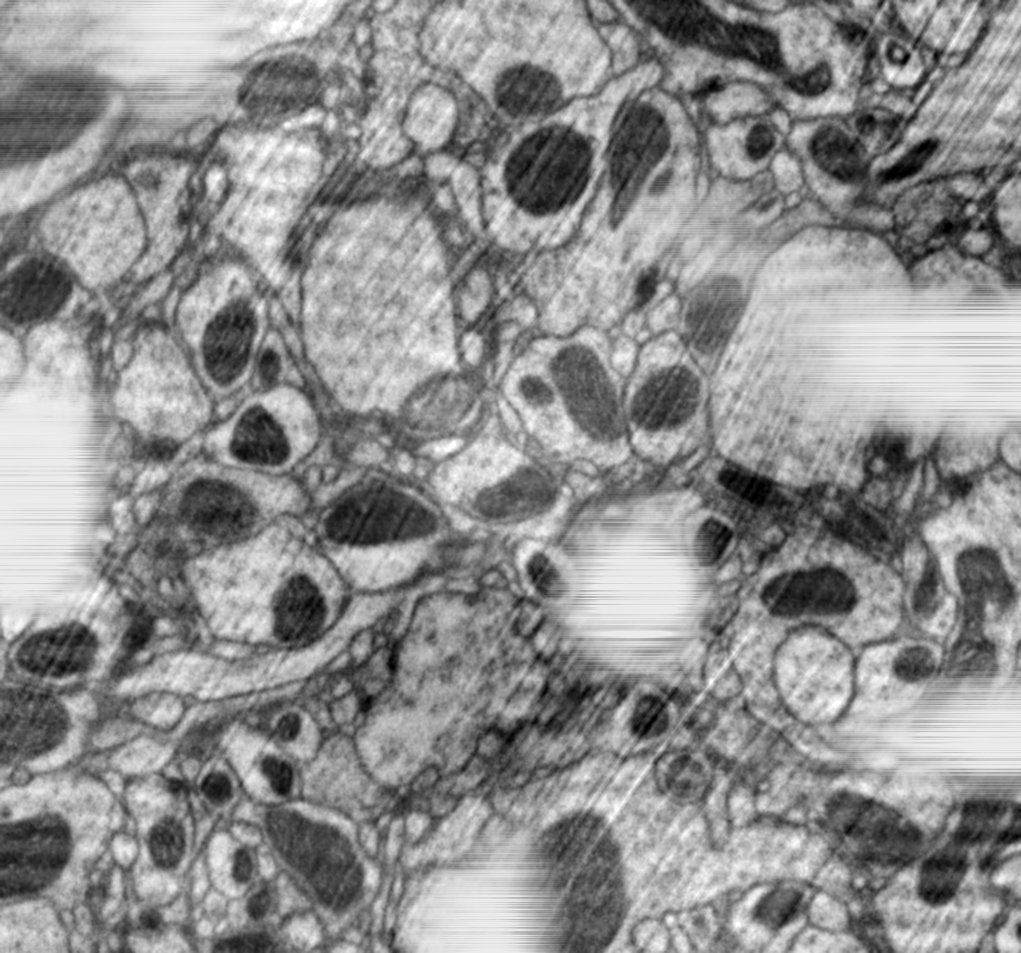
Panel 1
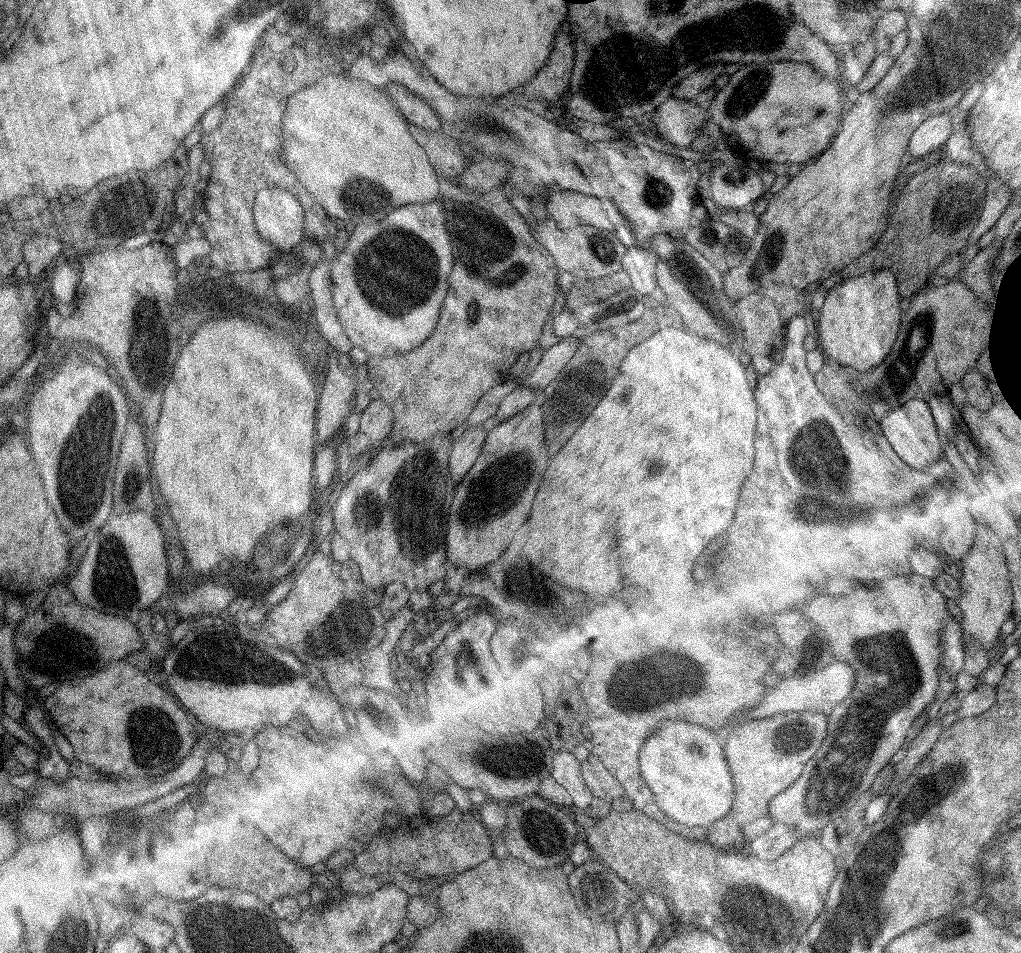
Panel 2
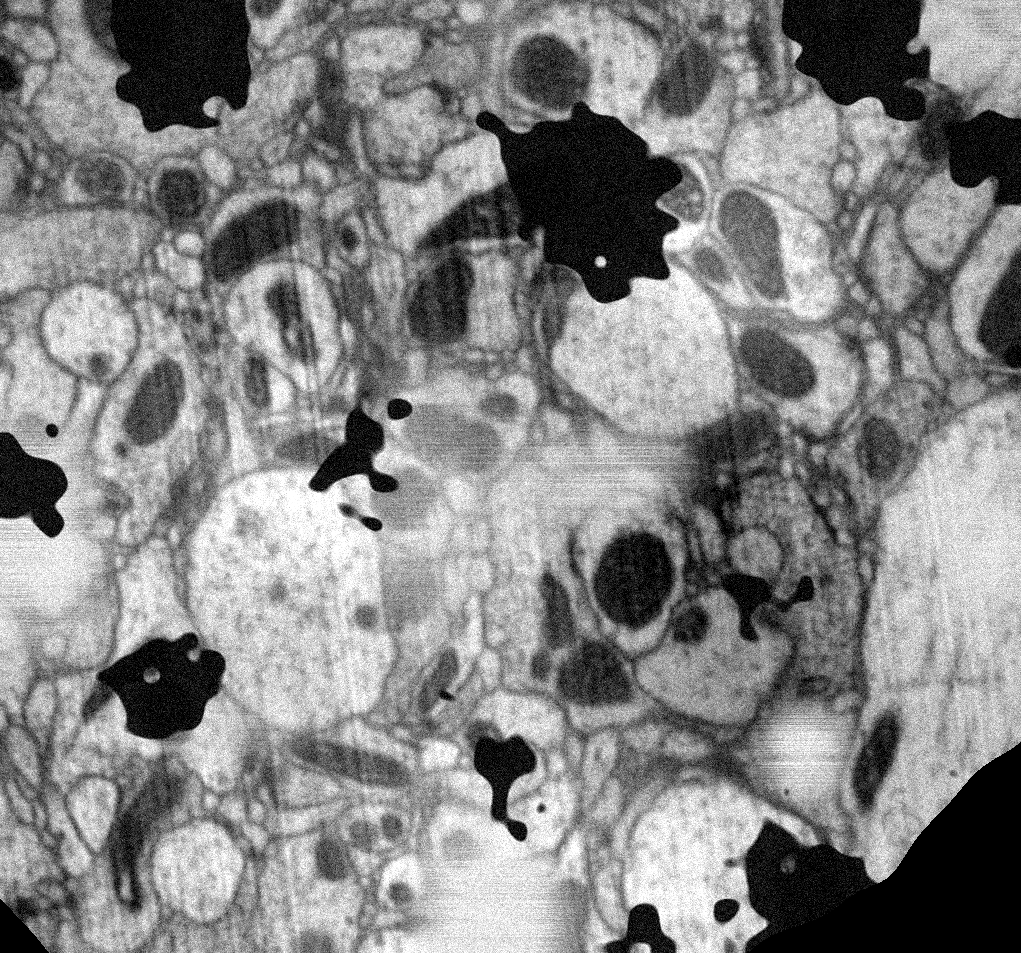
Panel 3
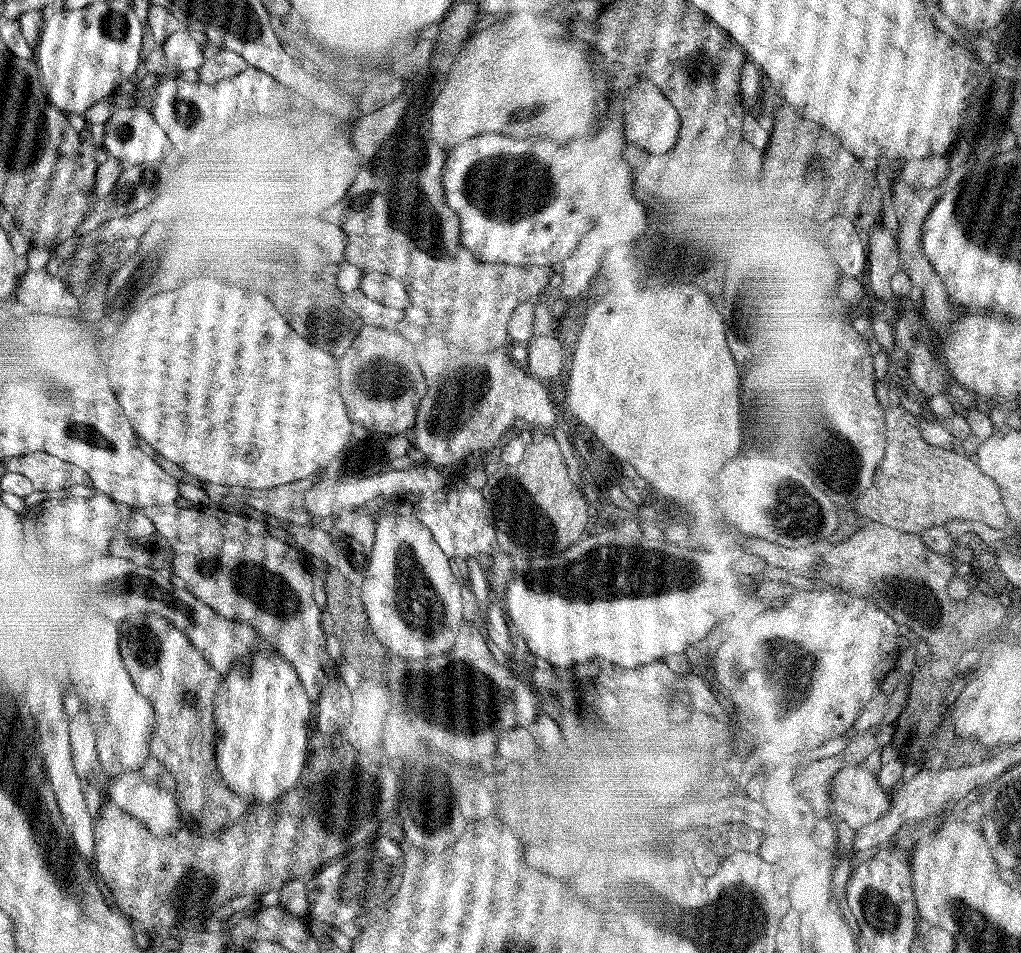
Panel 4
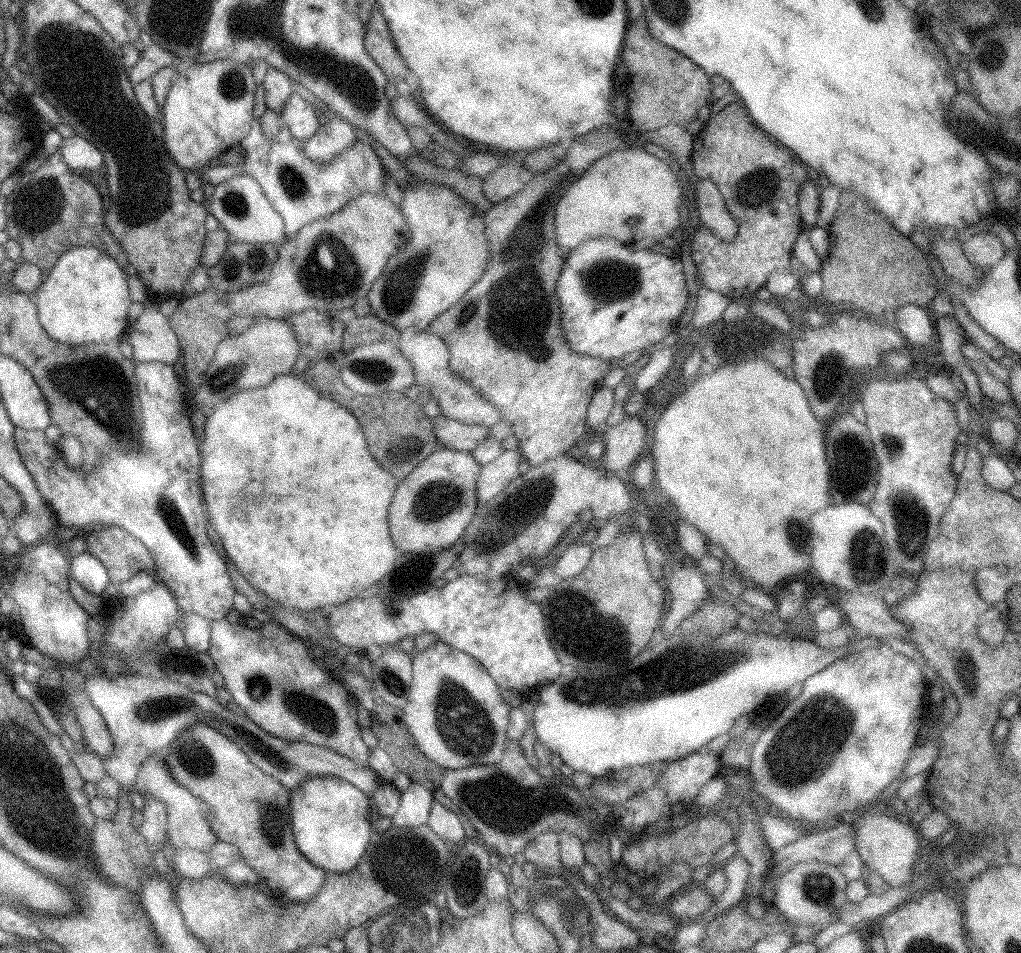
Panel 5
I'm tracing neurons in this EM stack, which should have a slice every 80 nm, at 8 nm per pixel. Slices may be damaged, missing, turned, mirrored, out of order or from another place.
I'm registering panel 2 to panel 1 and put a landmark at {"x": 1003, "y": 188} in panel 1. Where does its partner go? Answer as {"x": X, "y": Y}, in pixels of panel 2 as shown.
{"x": 830, "y": 304}

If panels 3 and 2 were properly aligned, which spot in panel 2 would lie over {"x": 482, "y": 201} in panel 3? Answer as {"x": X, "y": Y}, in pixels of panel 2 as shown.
{"x": 261, "y": 681}

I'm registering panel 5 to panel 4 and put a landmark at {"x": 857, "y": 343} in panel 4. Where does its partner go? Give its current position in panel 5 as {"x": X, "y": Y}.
{"x": 939, "y": 408}

